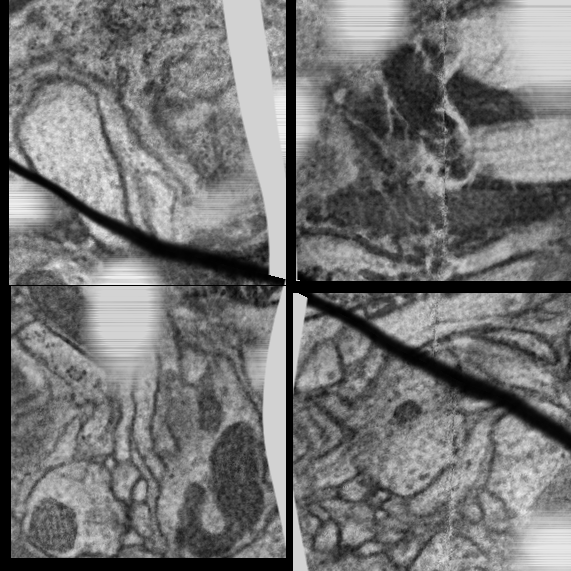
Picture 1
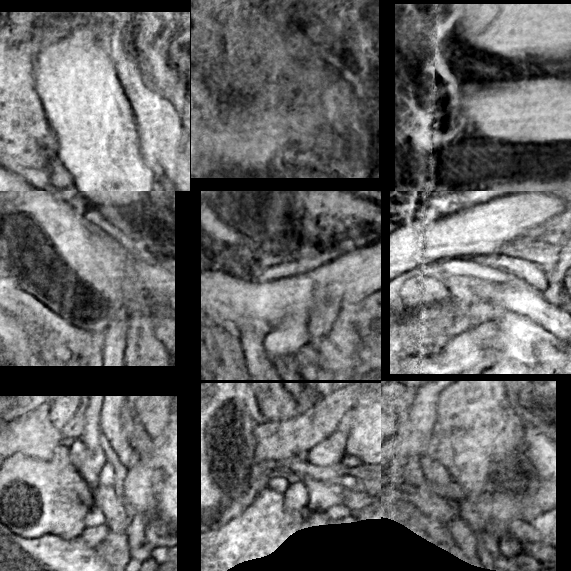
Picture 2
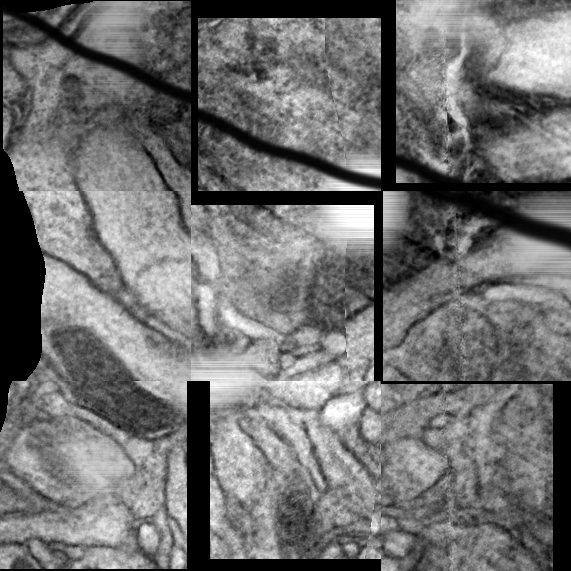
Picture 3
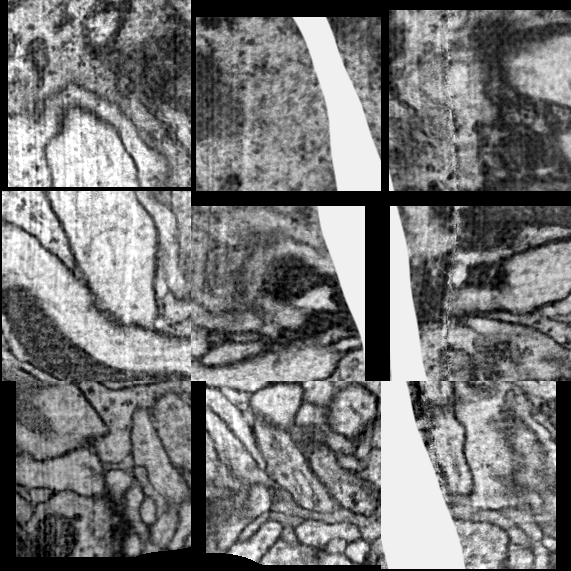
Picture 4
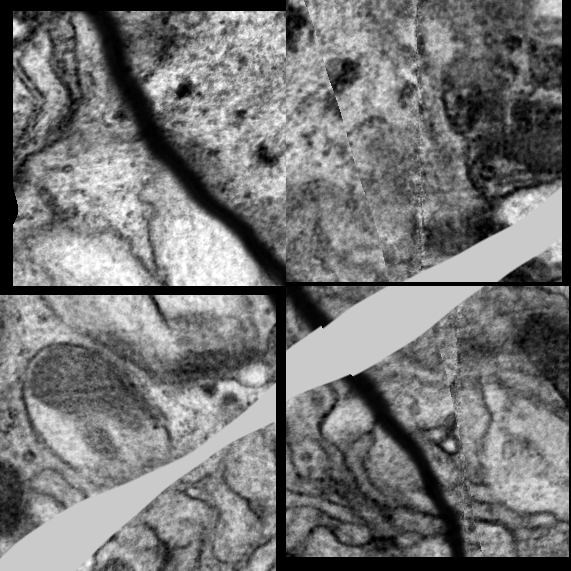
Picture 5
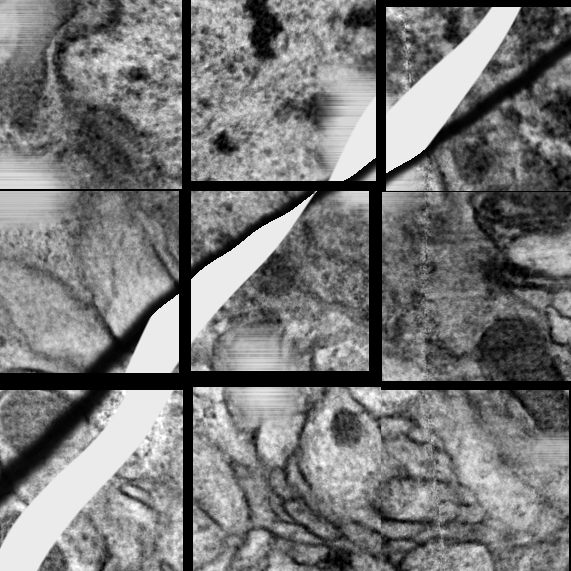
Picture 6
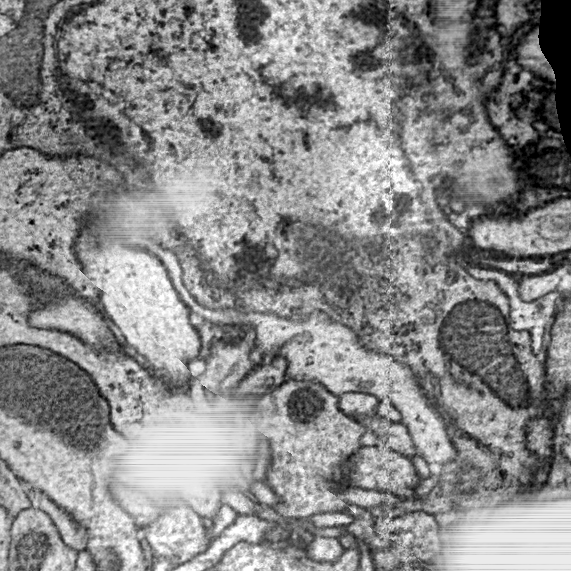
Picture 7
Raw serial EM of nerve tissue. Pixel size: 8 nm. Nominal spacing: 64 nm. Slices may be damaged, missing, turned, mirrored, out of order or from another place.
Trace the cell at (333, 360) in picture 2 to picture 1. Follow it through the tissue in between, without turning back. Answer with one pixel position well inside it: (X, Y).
(360, 378)

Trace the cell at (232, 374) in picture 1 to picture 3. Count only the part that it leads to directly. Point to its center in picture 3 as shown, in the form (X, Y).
(283, 554)

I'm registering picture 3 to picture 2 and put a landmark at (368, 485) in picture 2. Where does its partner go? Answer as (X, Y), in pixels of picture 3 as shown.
(401, 523)

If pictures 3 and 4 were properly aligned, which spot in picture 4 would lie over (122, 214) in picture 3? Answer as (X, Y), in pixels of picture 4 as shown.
(81, 180)

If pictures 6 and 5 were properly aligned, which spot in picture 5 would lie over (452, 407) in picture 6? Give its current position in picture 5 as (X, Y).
(483, 393)

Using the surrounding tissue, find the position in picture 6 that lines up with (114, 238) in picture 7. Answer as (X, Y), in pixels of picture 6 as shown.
(128, 263)

